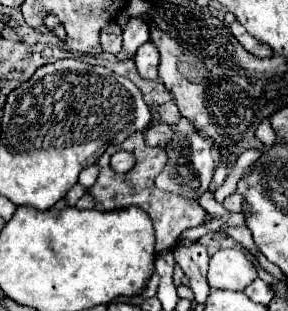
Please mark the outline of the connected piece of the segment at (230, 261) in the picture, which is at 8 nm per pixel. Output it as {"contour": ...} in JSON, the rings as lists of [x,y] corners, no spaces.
{"contour":[[[237,248],[217,250],[209,260],[207,282],[211,288],[243,290],[255,278],[257,278],[257,268],[245,256],[243,250],[237,250]]]}

